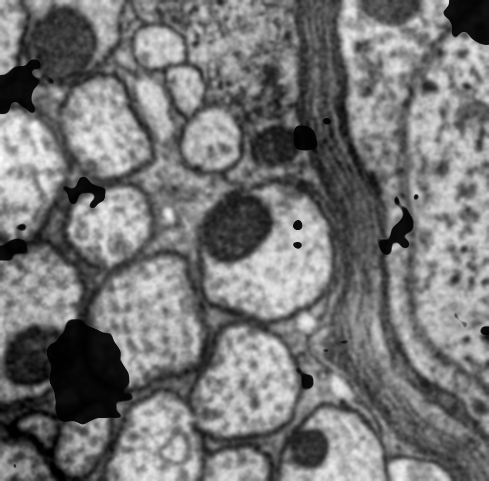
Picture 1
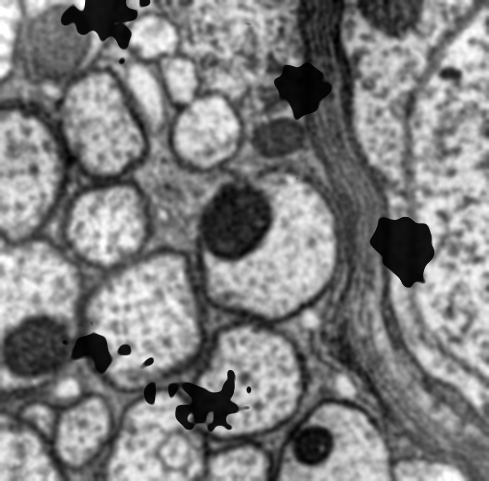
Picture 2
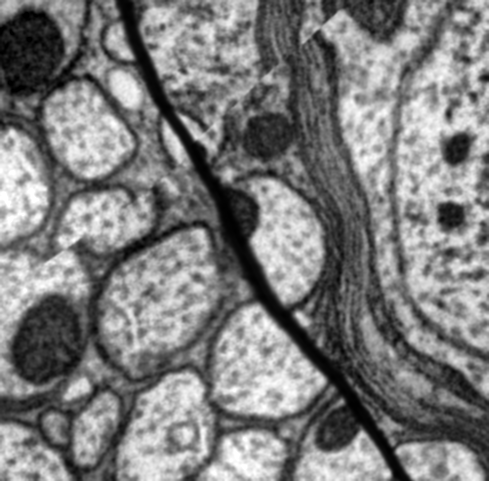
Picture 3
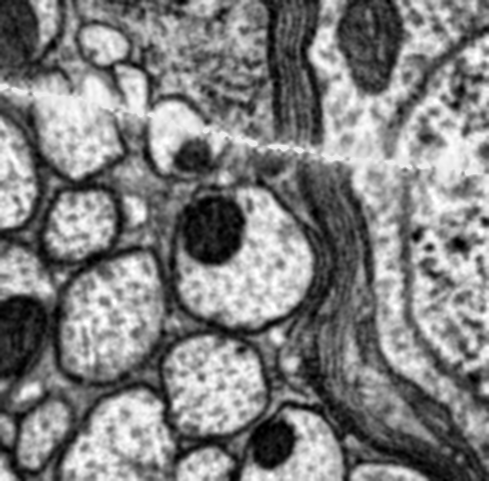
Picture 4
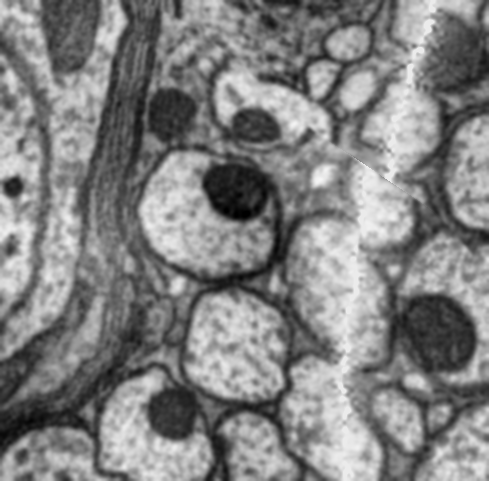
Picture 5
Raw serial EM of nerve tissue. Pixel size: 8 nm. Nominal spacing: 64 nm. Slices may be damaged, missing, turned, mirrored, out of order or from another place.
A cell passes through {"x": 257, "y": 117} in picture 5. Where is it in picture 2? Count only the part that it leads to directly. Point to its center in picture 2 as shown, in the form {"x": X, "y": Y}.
{"x": 206, "y": 133}

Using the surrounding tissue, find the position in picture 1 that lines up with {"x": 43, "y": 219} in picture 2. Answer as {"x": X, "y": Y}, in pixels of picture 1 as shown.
{"x": 42, "y": 219}

